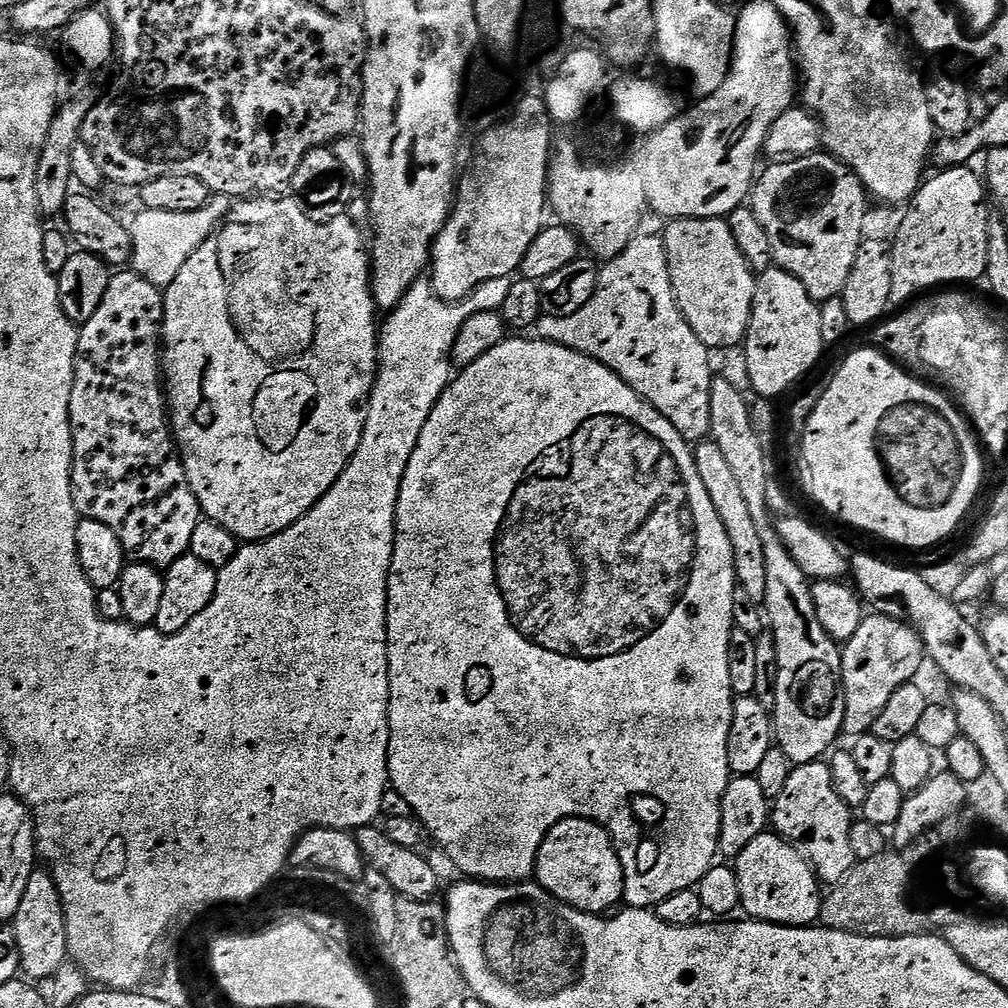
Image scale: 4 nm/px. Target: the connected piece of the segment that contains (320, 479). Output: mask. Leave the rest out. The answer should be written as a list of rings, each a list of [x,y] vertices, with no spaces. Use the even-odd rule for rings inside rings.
[[[261,194],[255,198],[244,198],[235,203],[226,217],[226,223],[219,229],[215,239],[209,238],[206,242],[202,242],[202,246],[198,246],[198,250],[194,250],[194,254],[190,254],[186,266],[182,266],[182,270],[178,270],[178,278],[174,278],[174,282],[170,282],[167,288],[163,289],[162,376],[166,381],[166,403],[170,409],[172,434],[178,445],[180,459],[184,461],[190,490],[200,503],[201,513],[207,519],[230,530],[230,534],[234,534],[237,541],[240,542],[269,540],[271,536],[285,532],[287,528],[294,526],[302,517],[308,515],[311,508],[332,489],[334,482],[340,479],[344,468],[351,462],[352,456],[358,450],[358,446],[362,442],[362,434],[366,430],[368,404],[372,400],[372,388],[376,384],[380,358],[378,320],[376,324],[378,309],[371,291],[364,290],[360,297],[356,297],[360,292],[358,281],[349,282],[348,292],[352,297],[349,298],[348,305],[341,312],[334,305],[328,304],[325,306],[324,312],[320,312],[316,316],[314,309],[304,305],[304,292],[310,291],[312,284],[323,282],[324,276],[320,271],[331,266],[332,255],[339,248],[344,252],[359,250],[360,232],[356,229],[355,222],[348,220],[347,215],[339,216],[333,220],[323,220],[313,215],[299,199],[296,199],[297,201],[280,199],[284,198],[273,198],[271,195]],[[336,324],[356,324],[356,328],[336,328]],[[311,348],[312,353],[309,354],[304,368],[308,371],[309,378],[312,379],[312,388],[308,384],[284,384],[283,374],[272,372],[271,366],[264,361],[292,360],[295,356],[310,351]]]

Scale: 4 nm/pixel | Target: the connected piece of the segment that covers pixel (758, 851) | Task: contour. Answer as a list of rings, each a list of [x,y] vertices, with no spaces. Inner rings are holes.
[[[765,830],[734,857],[735,886],[739,903],[756,922],[786,923],[790,926],[808,926],[819,917],[821,910],[821,881],[816,879],[812,865],[788,841]]]

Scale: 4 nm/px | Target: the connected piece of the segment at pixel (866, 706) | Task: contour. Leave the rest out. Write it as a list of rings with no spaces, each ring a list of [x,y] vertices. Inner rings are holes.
[[[868,614],[863,617],[864,621],[858,626],[851,638],[843,641],[840,657],[842,658],[842,670],[840,679],[842,688],[852,688],[852,712],[856,716],[868,716],[871,721],[875,721],[886,710],[886,702],[901,688],[903,684],[913,683],[917,679],[920,667],[926,664],[923,640],[916,629],[903,619],[895,620],[892,616],[877,616]]]

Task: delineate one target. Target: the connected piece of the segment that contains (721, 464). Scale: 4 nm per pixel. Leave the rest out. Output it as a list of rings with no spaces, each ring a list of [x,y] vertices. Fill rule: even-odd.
[[[705,438],[695,445],[694,455],[698,466],[698,478],[702,478],[702,486],[706,486],[706,494],[710,494],[710,502],[714,502],[714,510],[718,510],[718,518],[722,518],[722,526],[730,538],[730,546],[734,550],[734,570],[739,591],[747,599],[763,605],[766,594],[766,553],[762,551],[762,538],[758,538],[758,526],[754,526],[754,518],[750,518],[750,509],[746,506],[746,497],[734,478],[733,467],[726,462],[722,450],[711,438]]]

